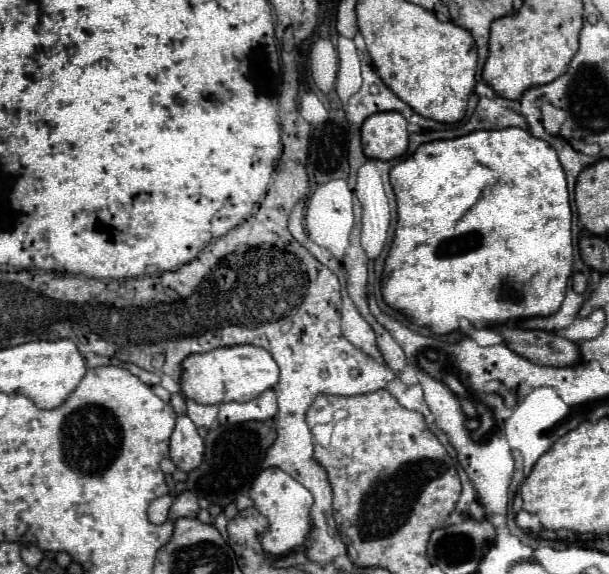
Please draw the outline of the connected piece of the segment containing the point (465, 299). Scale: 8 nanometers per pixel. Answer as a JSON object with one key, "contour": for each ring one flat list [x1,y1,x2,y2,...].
{"contour":[[508,127,498,131,472,131,458,139,424,143,416,149,414,155,410,155,406,161,390,169,390,183,398,201,398,225,384,263,386,281,382,283,382,297,388,307,400,311,414,325,428,327,436,335,448,335,452,331,458,331,460,319,468,319,470,323,474,323,476,329,490,329,514,319,550,317,550,313,556,313,560,309,574,263,572,235,570,235,572,211,570,211,570,197,568,197,564,169,558,161,556,151,544,139,536,139,524,129]]}

